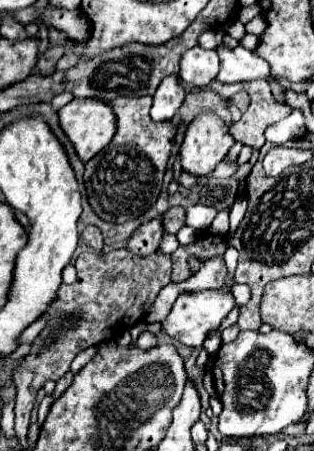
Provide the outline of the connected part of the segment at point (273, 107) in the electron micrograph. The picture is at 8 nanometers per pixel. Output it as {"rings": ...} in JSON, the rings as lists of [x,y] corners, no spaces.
{"rings":[[[253,81],[245,83],[247,93],[251,95],[251,105],[243,113],[243,117],[231,125],[231,135],[235,141],[241,141],[243,145],[251,145],[259,149],[263,145],[263,131],[279,121],[279,113],[287,113],[289,107],[281,105],[273,99],[271,87],[259,87],[259,83],[267,81]]]}

